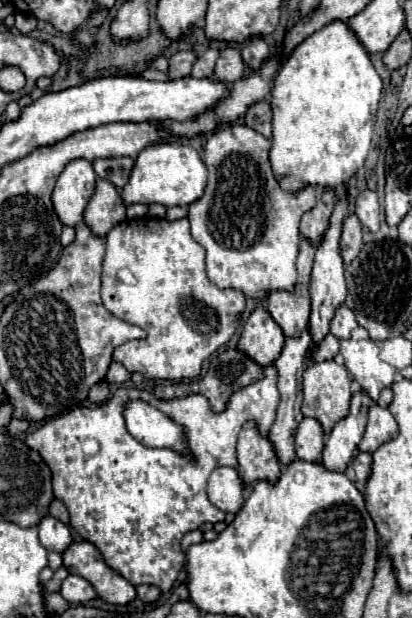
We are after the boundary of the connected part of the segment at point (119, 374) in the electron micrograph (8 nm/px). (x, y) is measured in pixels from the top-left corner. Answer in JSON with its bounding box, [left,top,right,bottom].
[105,362,131,384]

